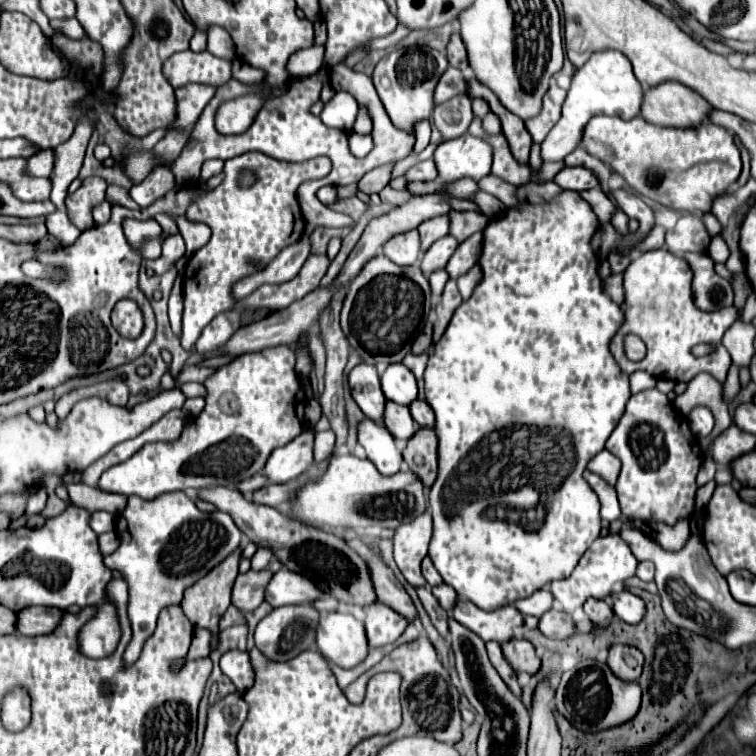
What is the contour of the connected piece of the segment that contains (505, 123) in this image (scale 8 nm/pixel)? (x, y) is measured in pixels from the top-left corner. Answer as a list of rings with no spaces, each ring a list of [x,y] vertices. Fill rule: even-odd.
[[[470,79],[470,95],[472,97],[482,97],[484,101],[490,103],[490,111],[494,115],[498,115],[500,125],[502,125],[502,135],[506,137],[512,155],[516,157],[518,163],[526,165],[528,163],[528,153],[530,153],[530,145],[532,145],[532,137],[526,131],[526,125],[520,117],[516,117],[514,113],[510,113],[506,107],[502,107],[502,103],[498,101],[498,97],[486,89],[484,85],[480,85],[476,79]]]

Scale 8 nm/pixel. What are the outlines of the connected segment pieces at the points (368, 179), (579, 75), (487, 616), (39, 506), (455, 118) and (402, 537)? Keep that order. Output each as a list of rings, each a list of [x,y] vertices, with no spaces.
[[[386,163],[386,165],[380,165],[376,167],[374,171],[368,171],[360,181],[358,181],[358,189],[366,195],[372,195],[372,193],[378,193],[382,191],[390,177],[392,177],[392,169],[394,169],[394,163]]]
[[[600,51],[594,53],[584,67],[576,71],[572,77],[572,85],[568,89],[568,97],[562,105],[562,117],[552,127],[548,137],[540,145],[542,161],[562,161],[568,153],[572,153],[582,137],[582,129],[594,115],[610,115],[620,117],[624,121],[638,117],[644,99],[644,89],[632,73],[632,65],[628,57],[620,55],[620,51]]]
[[[458,601],[452,615],[458,623],[480,635],[480,639],[498,643],[510,641],[514,637],[514,629],[524,625],[524,617],[514,605],[496,611],[484,611],[470,601]]]
[[[40,488],[38,492],[29,498],[26,507],[26,515],[38,515],[45,508],[48,494],[44,488]]]
[[[458,95],[456,99],[450,99],[448,103],[436,105],[434,109],[434,125],[440,131],[442,139],[456,139],[460,135],[464,135],[472,123],[472,107],[470,107],[470,99],[466,95]]]
[[[428,513],[416,517],[412,523],[398,527],[394,535],[394,561],[402,571],[404,579],[412,587],[428,587],[424,575],[420,573],[420,563],[428,553],[428,543],[432,537],[432,517]]]

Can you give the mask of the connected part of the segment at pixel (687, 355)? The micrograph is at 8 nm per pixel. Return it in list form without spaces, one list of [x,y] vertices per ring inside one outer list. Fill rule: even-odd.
[[[666,249],[644,251],[638,259],[632,259],[628,269],[624,271],[624,293],[624,323],[618,327],[616,335],[610,341],[610,353],[626,375],[632,375],[640,369],[656,379],[688,383],[694,375],[706,371],[720,383],[726,381],[726,371],[732,359],[722,347],[722,335],[737,320],[737,311],[734,307],[713,312],[698,311],[692,301],[692,269],[682,257],[674,257]],[[628,333],[638,335],[648,347],[648,353],[640,363],[632,363],[624,355],[622,341]],[[696,343],[710,343],[716,351],[708,353],[706,357],[694,357],[690,349]]]

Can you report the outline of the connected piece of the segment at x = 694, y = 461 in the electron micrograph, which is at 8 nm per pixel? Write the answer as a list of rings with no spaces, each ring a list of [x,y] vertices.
[[[648,389],[632,395],[622,419],[606,441],[606,449],[622,461],[616,493],[624,517],[674,525],[678,519],[692,515],[702,451],[688,427],[688,419],[672,407],[664,393]]]

